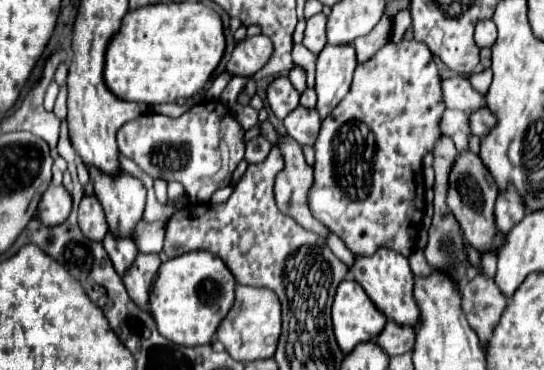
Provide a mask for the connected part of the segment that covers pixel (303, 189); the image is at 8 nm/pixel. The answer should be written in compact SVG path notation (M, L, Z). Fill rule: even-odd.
M284 134L276 142L276 148L284 158L284 168L276 174L274 182L274 198L280 212L294 218L300 226L304 226L310 232L326 234L326 226L322 226L308 210L306 196L314 178L312 166L306 164L300 144L288 134Z

